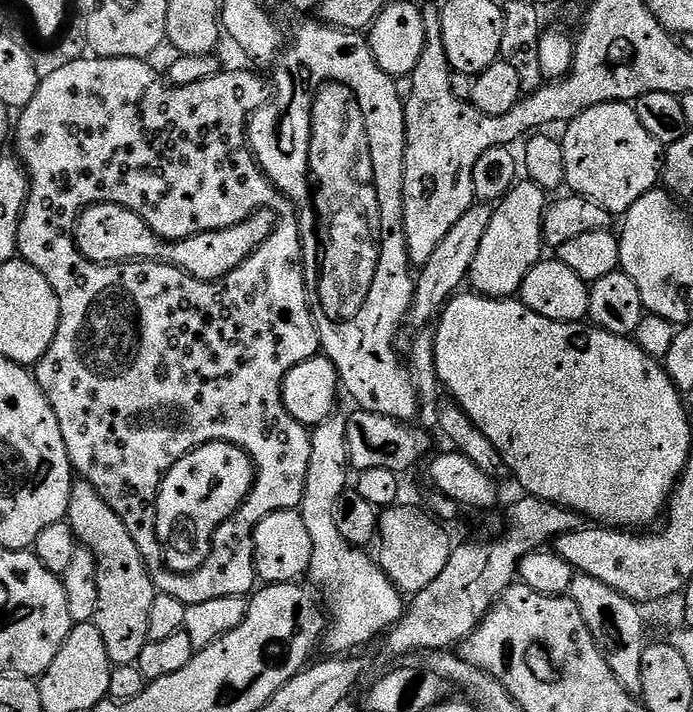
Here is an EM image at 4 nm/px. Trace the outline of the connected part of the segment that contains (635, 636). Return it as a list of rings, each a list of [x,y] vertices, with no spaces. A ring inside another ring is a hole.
[[[583,574],[572,577],[570,599],[582,610],[582,618],[598,646],[598,650],[606,658],[610,670],[614,670],[614,678],[622,682],[626,691],[633,694],[639,693],[642,686],[642,654],[646,647],[644,640],[644,627],[646,621],[641,605],[635,600],[618,594],[606,582]]]

